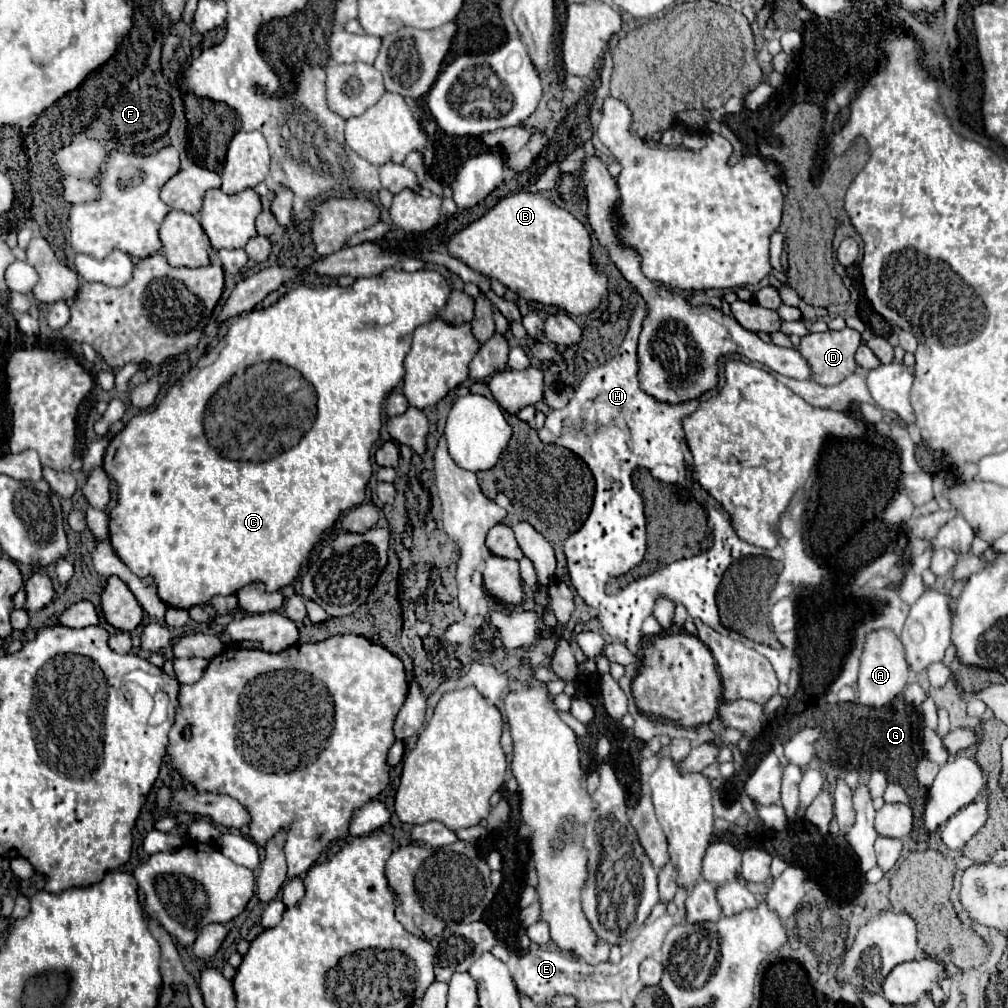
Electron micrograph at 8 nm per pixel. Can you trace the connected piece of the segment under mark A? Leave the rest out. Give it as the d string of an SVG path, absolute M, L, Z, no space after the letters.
M888 630L872 632L864 644L860 678L858 678L858 702L870 708L882 708L904 690L906 678L908 678L908 662L900 640Z

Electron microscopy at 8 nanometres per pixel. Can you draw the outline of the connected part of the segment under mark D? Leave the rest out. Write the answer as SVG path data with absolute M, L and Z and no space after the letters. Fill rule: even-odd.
M846 326L840 332L828 330L822 334L806 334L796 350L812 364L814 382L834 386L854 372L854 354L860 344L860 332Z

